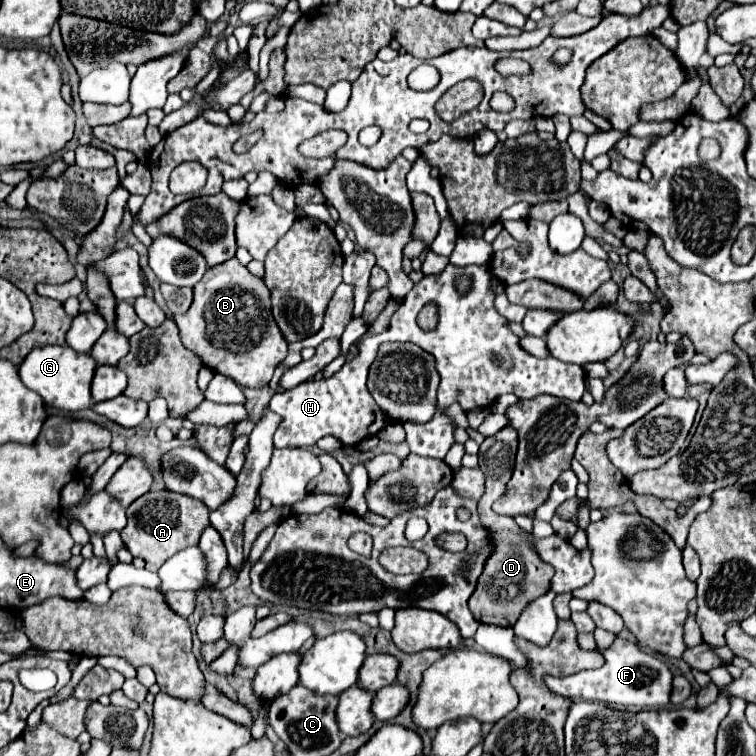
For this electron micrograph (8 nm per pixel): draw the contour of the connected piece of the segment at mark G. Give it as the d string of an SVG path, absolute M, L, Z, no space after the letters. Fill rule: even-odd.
M46 345L38 347L28 353L24 363L18 367L22 383L36 391L48 407L76 413L82 409L88 409L92 405L90 397L90 381L96 369L96 361L88 357L86 353L76 353L68 345Z

